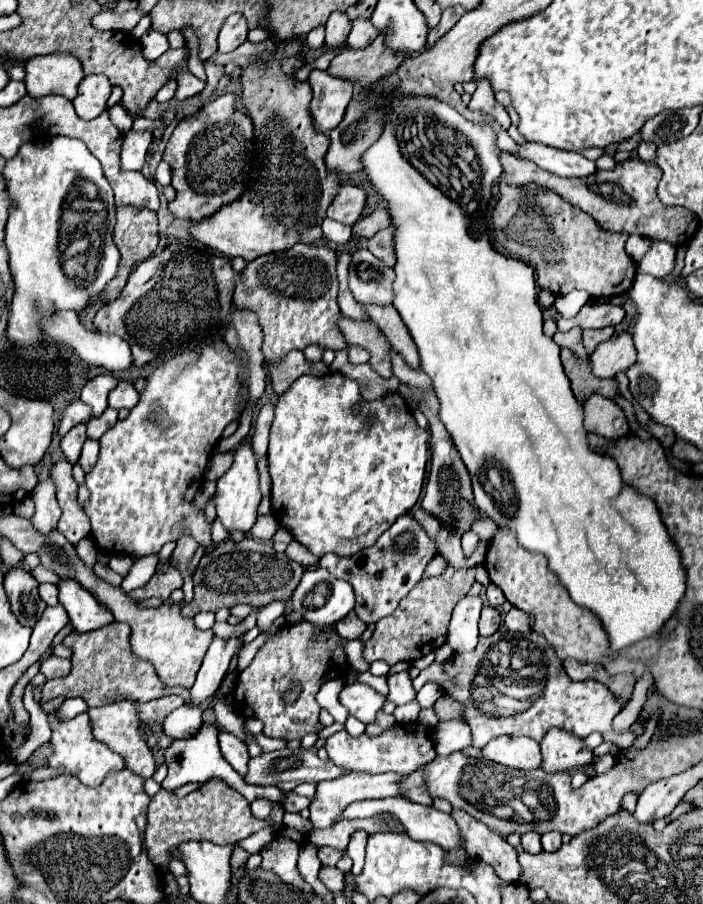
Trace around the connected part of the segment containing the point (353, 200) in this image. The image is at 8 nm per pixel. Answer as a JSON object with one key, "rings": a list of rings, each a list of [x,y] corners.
{"rings":[[[342,185],[328,207],[328,217],[344,225],[352,225],[360,219],[366,203],[366,193],[354,185]]]}

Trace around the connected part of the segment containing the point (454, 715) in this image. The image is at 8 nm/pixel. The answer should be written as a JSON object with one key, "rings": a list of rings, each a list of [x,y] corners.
{"rings":[[[442,695],[442,697],[436,701],[434,709],[436,709],[436,715],[438,715],[440,721],[450,721],[450,719],[464,721],[464,715],[462,715],[464,705],[458,703],[456,699],[452,699],[450,695]]]}

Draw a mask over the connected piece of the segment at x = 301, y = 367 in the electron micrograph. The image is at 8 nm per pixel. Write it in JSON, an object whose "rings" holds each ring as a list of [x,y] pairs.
{"rings":[[[290,351],[290,355],[286,355],[278,361],[266,363],[266,367],[270,371],[272,387],[278,395],[282,395],[302,375],[322,377],[322,375],[330,373],[330,369],[322,361],[316,361],[316,363],[308,361],[302,351]]]}

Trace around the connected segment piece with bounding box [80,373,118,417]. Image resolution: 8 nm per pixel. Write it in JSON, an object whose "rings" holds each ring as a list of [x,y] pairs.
{"rings":[[[102,373],[88,381],[80,393],[80,399],[92,407],[92,417],[98,417],[108,407],[108,393],[118,385],[118,379],[112,373]]]}

